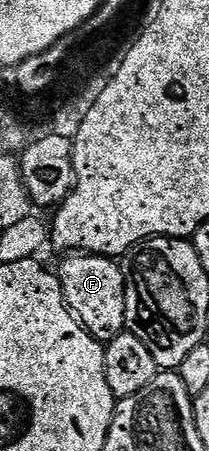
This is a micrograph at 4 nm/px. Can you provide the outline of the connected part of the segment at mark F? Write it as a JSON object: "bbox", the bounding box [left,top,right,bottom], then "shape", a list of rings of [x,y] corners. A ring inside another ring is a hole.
{"bbox":[58,252,126,344],"shape":[[[76,252],[61,264],[58,269],[58,277],[62,284],[64,299],[68,302],[73,314],[83,326],[102,344],[114,340],[114,336],[125,333],[126,330],[126,281],[125,271],[116,258],[106,258],[102,254],[90,254],[87,252]]]}

